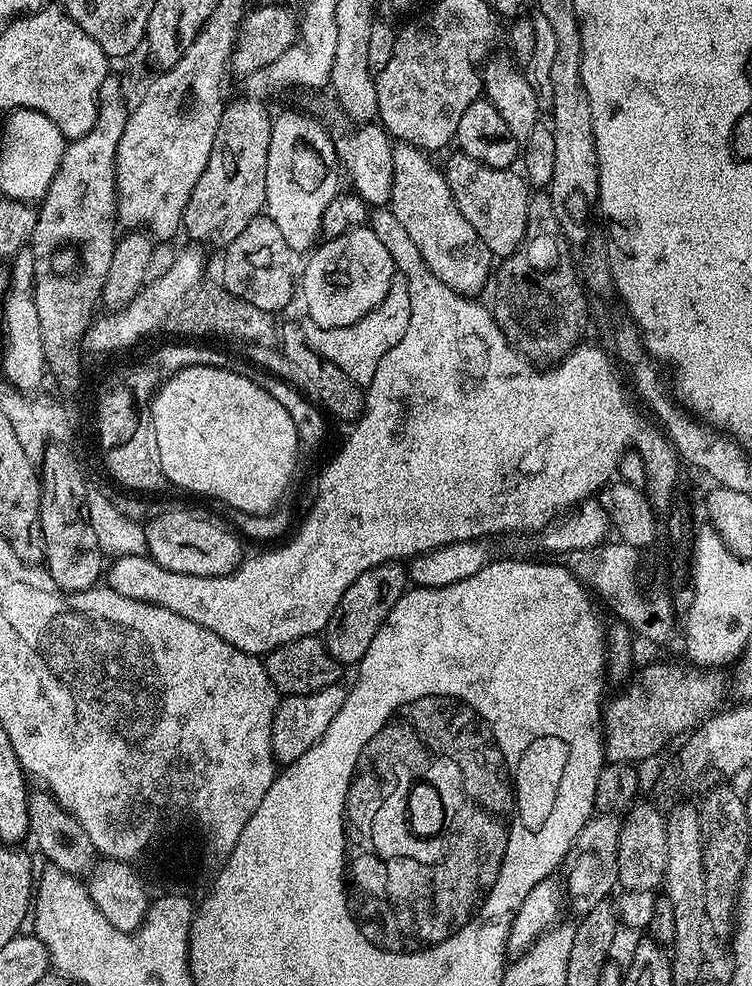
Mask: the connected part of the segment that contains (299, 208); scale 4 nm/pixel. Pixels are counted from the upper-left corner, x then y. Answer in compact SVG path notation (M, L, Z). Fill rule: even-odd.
M284 112L272 121L270 150L266 154L266 215L278 226L286 246L294 254L308 254L321 239L320 227L326 206L341 191L336 141L312 116Z

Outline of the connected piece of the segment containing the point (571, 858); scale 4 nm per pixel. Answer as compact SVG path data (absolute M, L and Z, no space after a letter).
M599 813L588 820L579 831L574 846L567 852L562 865L564 872L564 892L579 915L584 915L598 902L607 899L612 888L617 885L617 846L618 827L613 823L614 815Z

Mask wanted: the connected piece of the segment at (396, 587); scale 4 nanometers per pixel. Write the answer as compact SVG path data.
M400 562L379 564L366 570L366 574L358 574L358 578L350 582L346 594L342 594L330 622L322 633L326 650L341 666L359 665L366 650L370 650L370 642L374 642L374 634L378 634L390 610L394 610L394 606L404 596L409 584L407 567Z

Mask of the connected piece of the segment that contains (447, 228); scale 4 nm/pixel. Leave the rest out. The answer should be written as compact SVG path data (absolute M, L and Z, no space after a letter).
M400 142L393 147L392 189L388 204L394 217L402 222L403 229L410 234L411 241L418 246L418 251L422 254L430 272L434 274L434 278L438 282L450 286L450 290L454 290L458 294L469 298L479 297L481 295L479 292L487 284L489 287L490 277L494 272L492 251L488 249L486 242L482 242L482 238L478 238L478 230L474 230L474 226L470 226L470 222L466 222L466 218L462 218L462 214L450 194L450 186L446 182L443 171L439 167L435 168L428 158L430 158L429 153L421 151L414 144Z

